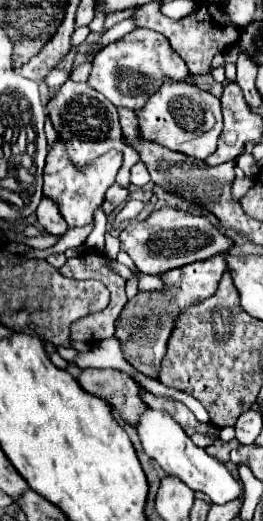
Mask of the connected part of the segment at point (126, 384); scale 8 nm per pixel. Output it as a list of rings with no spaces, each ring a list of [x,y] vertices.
[[[84,369],[78,383],[88,393],[106,399],[132,427],[138,427],[142,413],[148,409],[140,397],[140,385],[118,369]]]

